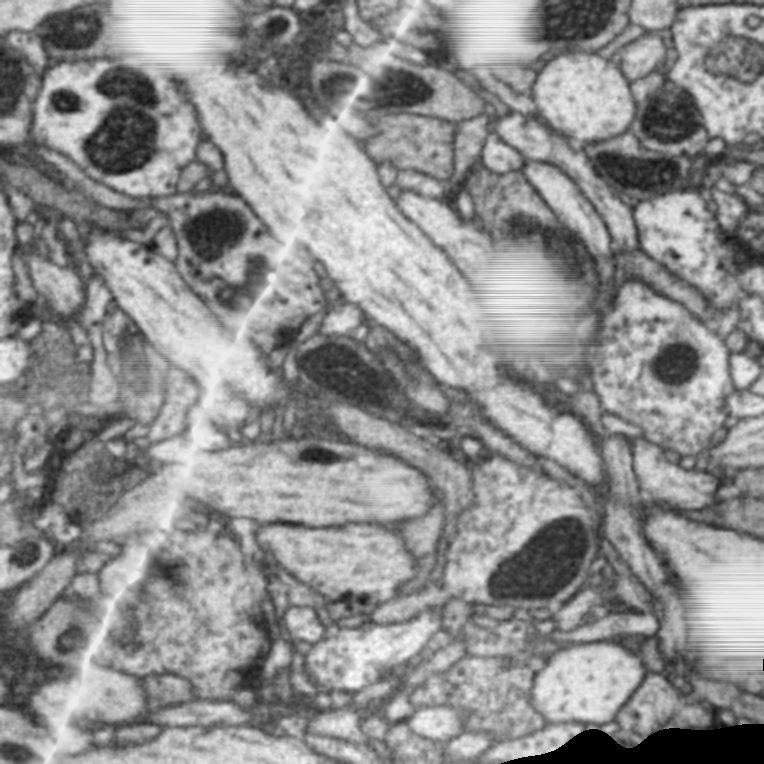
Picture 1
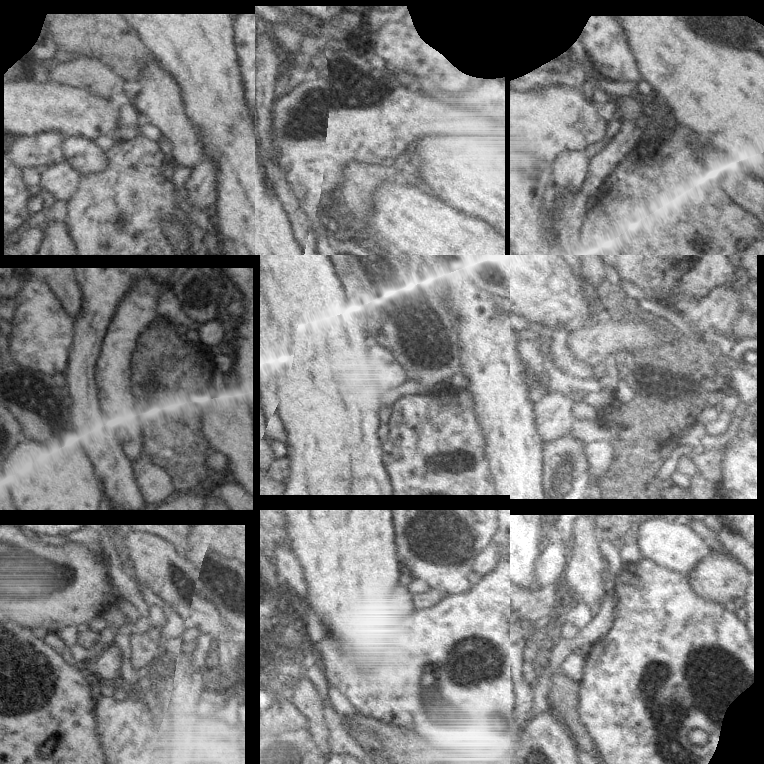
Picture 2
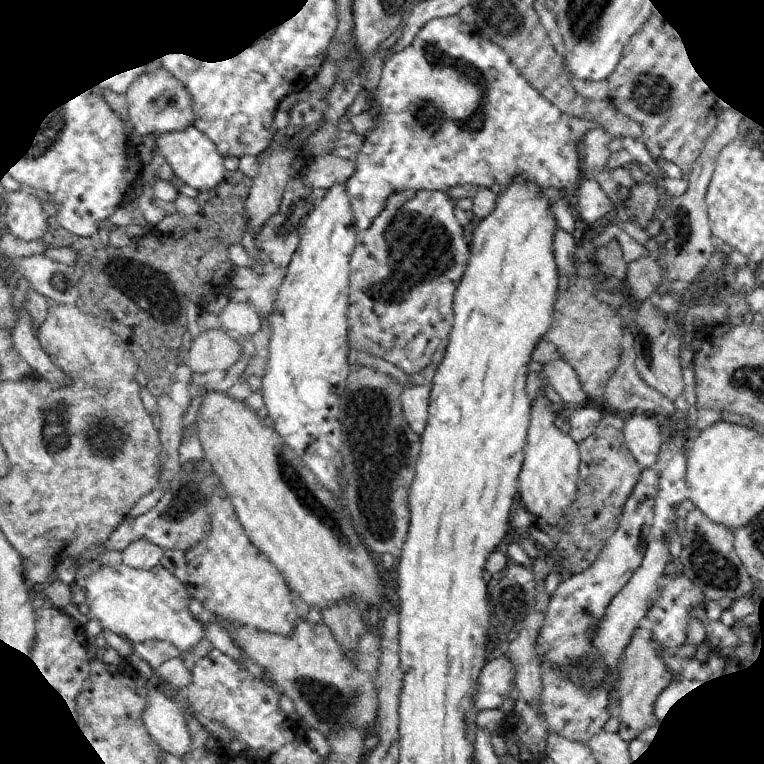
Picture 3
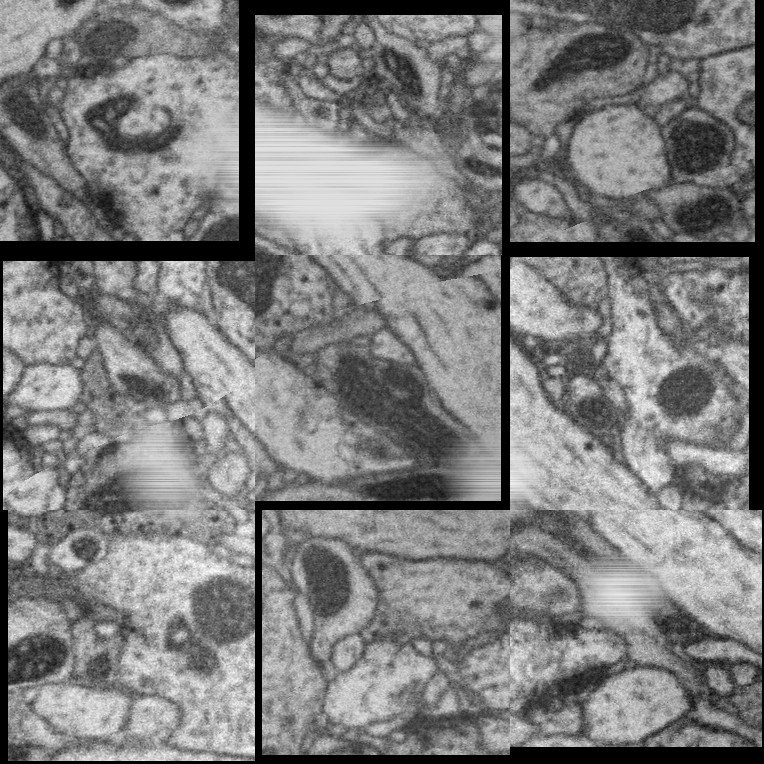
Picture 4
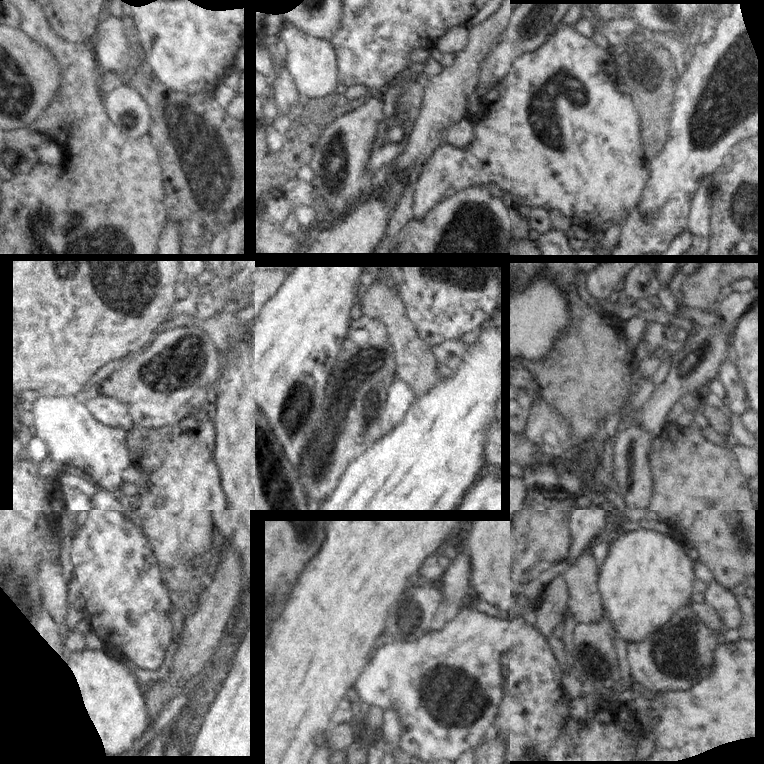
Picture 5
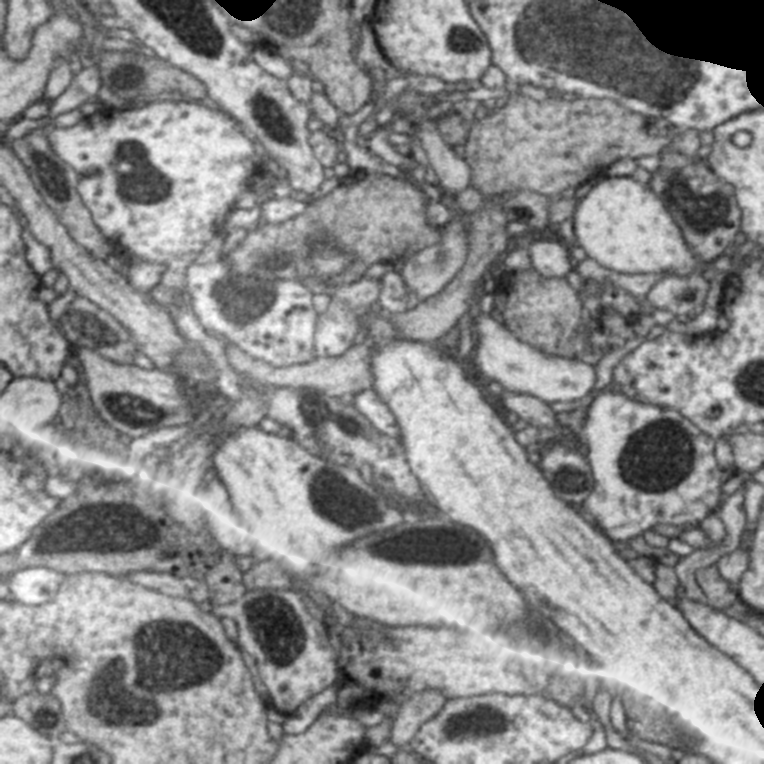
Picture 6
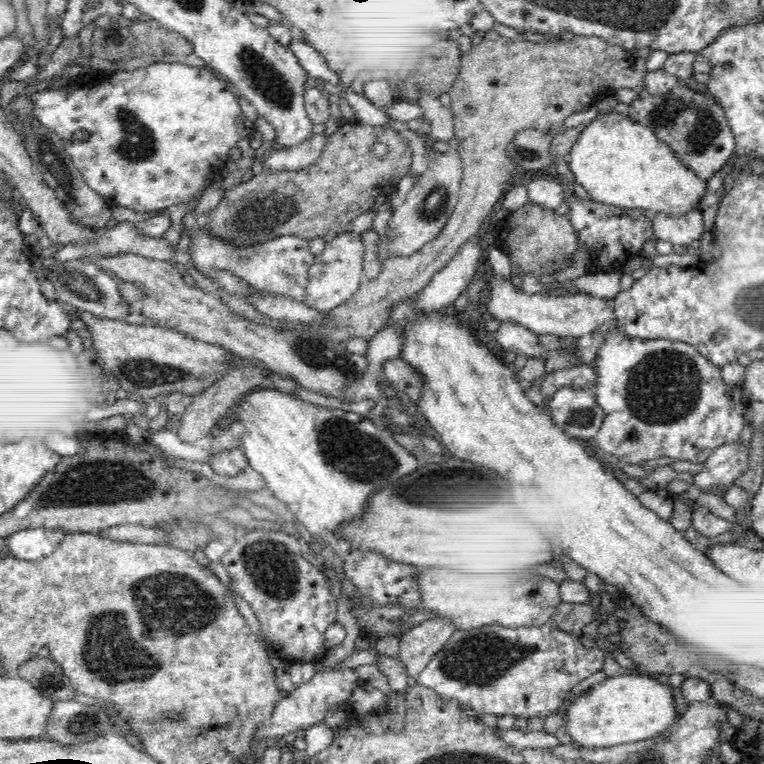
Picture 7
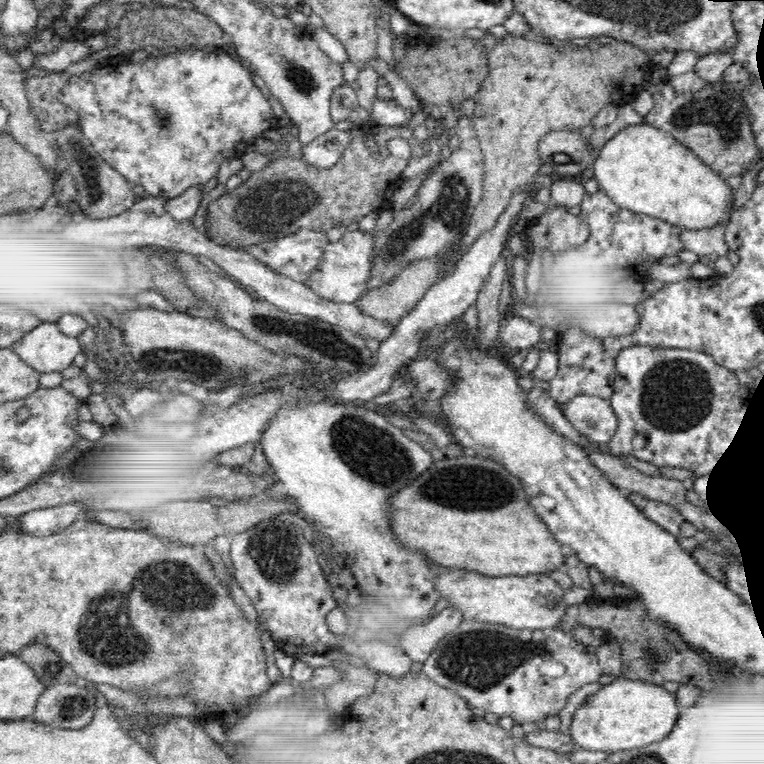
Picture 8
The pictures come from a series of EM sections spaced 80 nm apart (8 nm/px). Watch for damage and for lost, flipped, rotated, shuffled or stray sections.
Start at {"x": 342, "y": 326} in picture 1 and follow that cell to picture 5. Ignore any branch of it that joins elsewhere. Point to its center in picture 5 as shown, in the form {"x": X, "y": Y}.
{"x": 399, "y": 398}

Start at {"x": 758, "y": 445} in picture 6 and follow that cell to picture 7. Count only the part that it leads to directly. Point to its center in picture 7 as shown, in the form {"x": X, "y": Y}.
{"x": 762, "y": 382}

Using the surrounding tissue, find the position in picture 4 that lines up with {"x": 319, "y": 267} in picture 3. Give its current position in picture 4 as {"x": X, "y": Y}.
{"x": 207, "y": 357}

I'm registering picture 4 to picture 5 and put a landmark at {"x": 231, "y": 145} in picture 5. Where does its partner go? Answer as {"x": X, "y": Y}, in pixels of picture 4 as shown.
{"x": 132, "y": 464}

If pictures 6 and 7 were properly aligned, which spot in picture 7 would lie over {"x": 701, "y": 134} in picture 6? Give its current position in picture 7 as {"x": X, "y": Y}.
{"x": 687, "y": 63}

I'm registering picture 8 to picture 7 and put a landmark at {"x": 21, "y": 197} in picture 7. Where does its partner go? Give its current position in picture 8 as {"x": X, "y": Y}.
{"x": 41, "y": 177}

